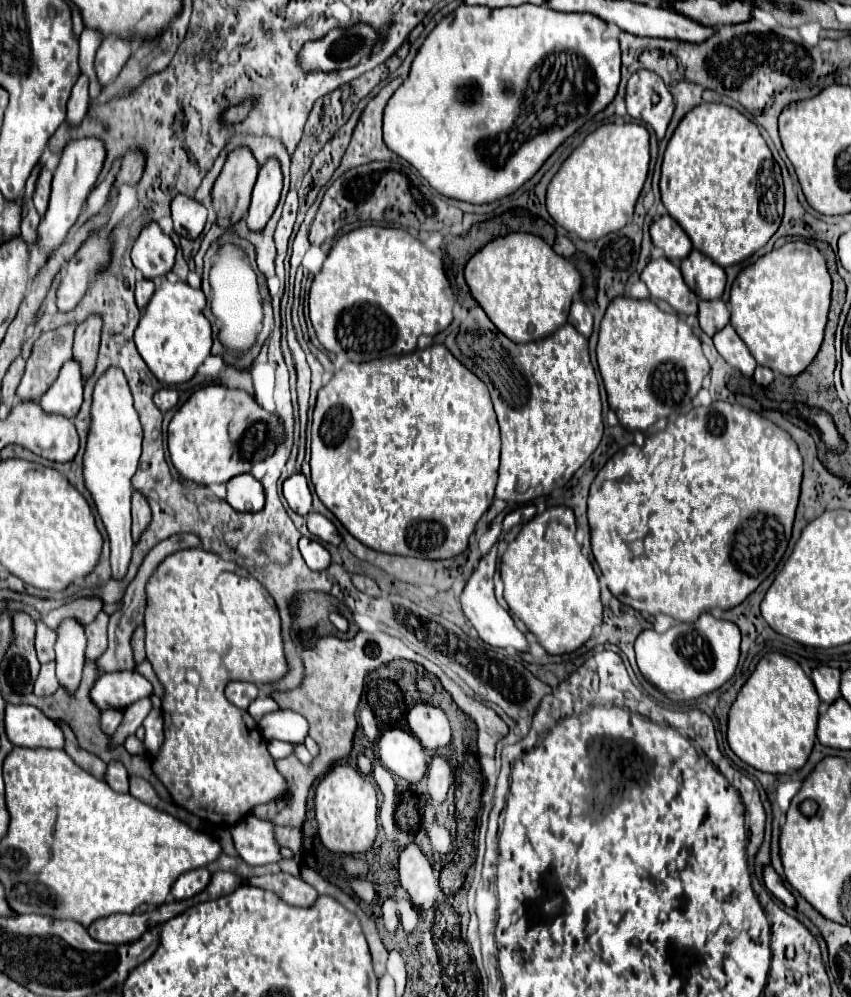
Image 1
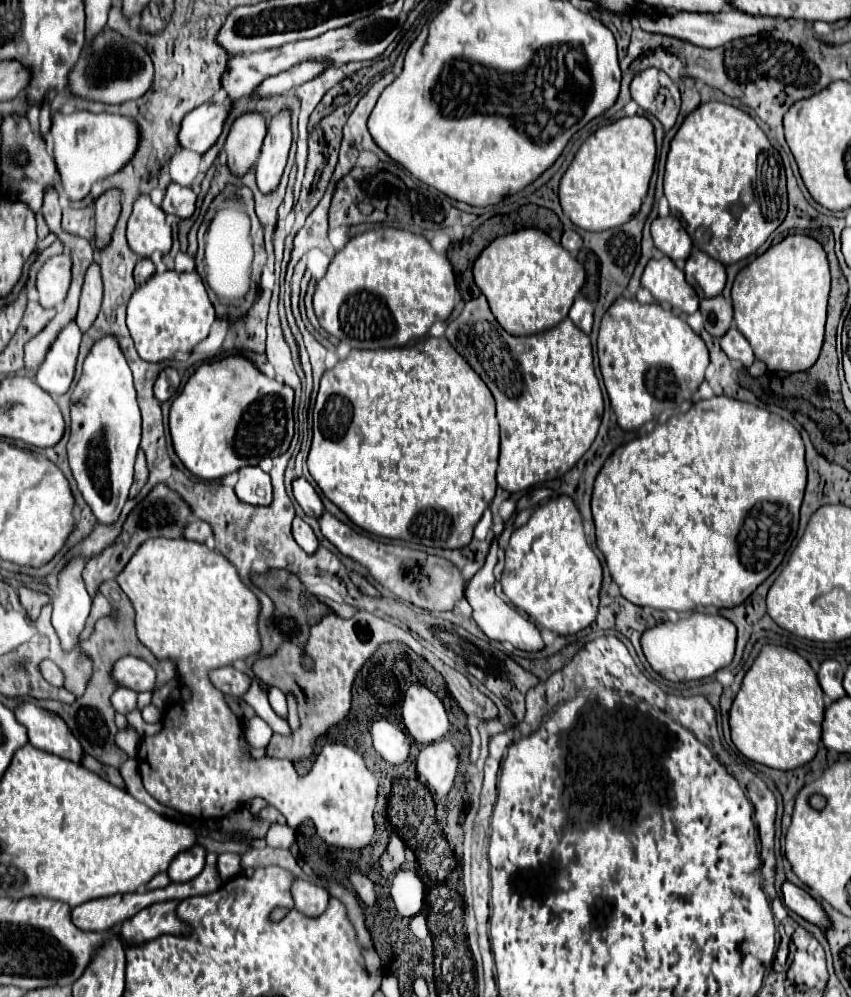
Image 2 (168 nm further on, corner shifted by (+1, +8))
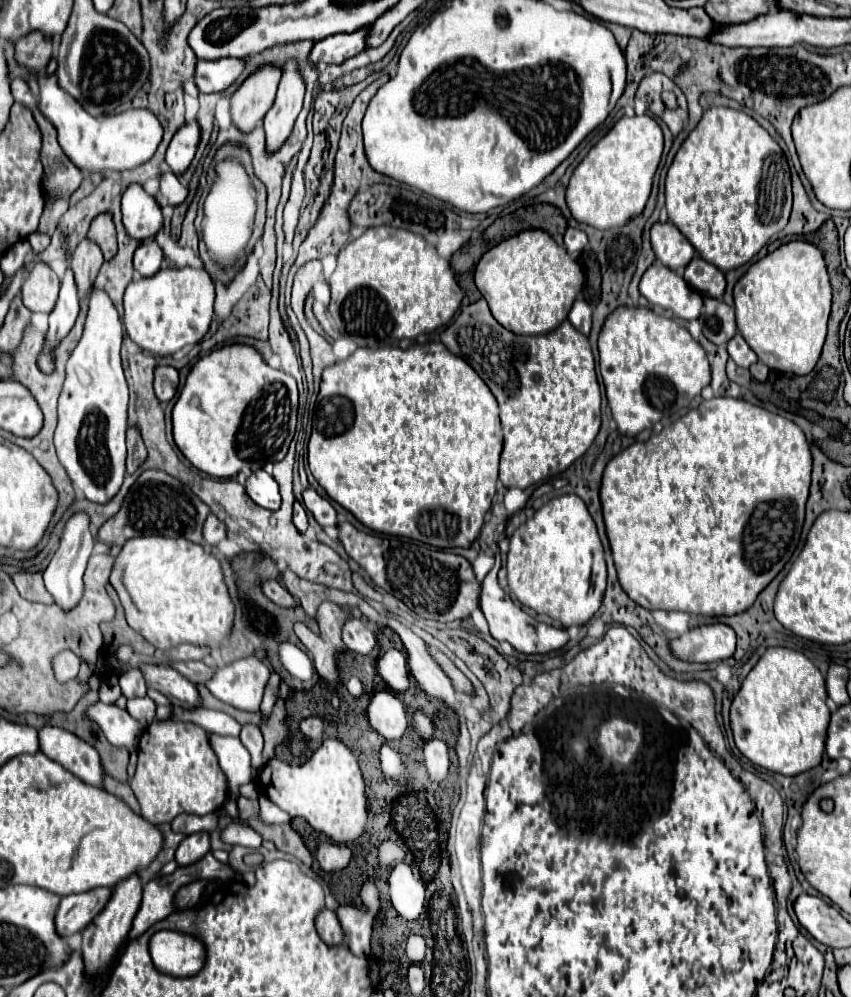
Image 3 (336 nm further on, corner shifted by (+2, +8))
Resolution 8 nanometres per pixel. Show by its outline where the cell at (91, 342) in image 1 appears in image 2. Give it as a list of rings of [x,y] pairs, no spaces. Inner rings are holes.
[[[93,263],[91,269],[87,269],[85,285],[83,285],[83,291],[81,291],[79,313],[77,313],[77,319],[75,319],[75,323],[81,329],[81,333],[87,333],[87,329],[91,327],[91,323],[97,319],[99,309],[101,309],[101,299],[103,299],[101,273],[99,273],[97,263]]]

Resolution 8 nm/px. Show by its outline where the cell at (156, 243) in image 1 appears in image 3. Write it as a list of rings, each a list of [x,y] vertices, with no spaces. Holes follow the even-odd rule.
[[[130,183],[122,193],[122,223],[130,237],[150,241],[162,227],[162,211],[152,195],[138,183]]]

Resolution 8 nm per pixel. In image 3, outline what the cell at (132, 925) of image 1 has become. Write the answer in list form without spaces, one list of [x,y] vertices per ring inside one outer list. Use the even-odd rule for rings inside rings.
[[[90,889],[86,893],[66,895],[56,911],[56,933],[60,937],[70,937],[76,931],[86,929],[86,925],[104,909],[110,899],[112,889]]]

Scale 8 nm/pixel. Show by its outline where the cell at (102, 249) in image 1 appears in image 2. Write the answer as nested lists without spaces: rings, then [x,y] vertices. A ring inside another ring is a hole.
[[[61,253],[51,257],[37,275],[37,291],[39,291],[39,303],[47,309],[53,309],[61,305],[67,297],[69,285],[71,285],[71,255]]]

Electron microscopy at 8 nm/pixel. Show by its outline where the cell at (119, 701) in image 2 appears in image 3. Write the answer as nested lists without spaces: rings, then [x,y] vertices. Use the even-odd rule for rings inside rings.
[[[128,669],[126,673],[120,675],[120,687],[122,687],[122,695],[126,699],[132,697],[144,697],[146,695],[146,679],[144,673],[140,669]]]

